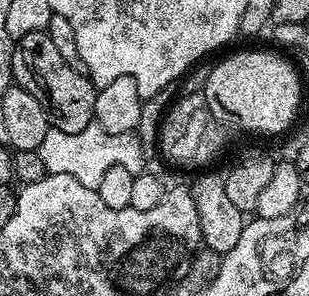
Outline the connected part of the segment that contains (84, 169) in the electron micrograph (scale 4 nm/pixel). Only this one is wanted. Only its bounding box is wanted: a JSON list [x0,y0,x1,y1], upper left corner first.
[37,121,148,189]

